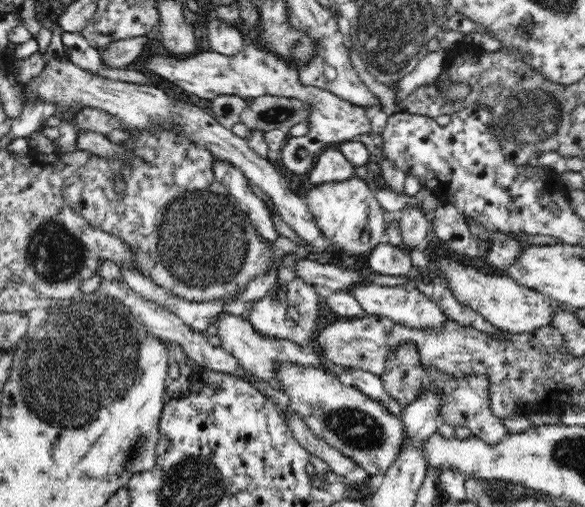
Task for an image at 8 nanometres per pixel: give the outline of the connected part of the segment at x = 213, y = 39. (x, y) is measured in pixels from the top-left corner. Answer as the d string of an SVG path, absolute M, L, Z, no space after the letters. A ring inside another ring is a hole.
M210 19L205 25L205 33L208 35L210 51L215 51L220 55L234 57L244 47L244 41L238 28L230 27L223 21Z

